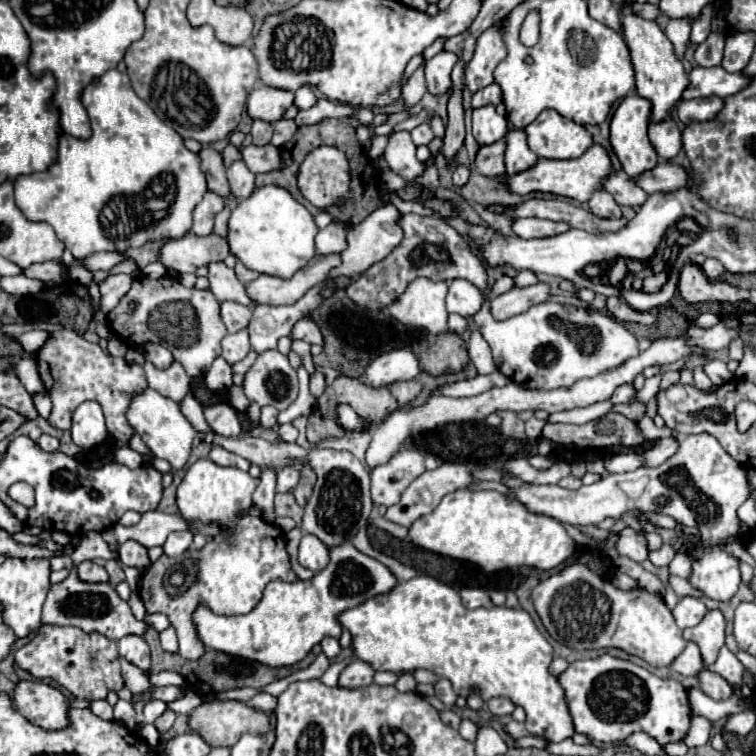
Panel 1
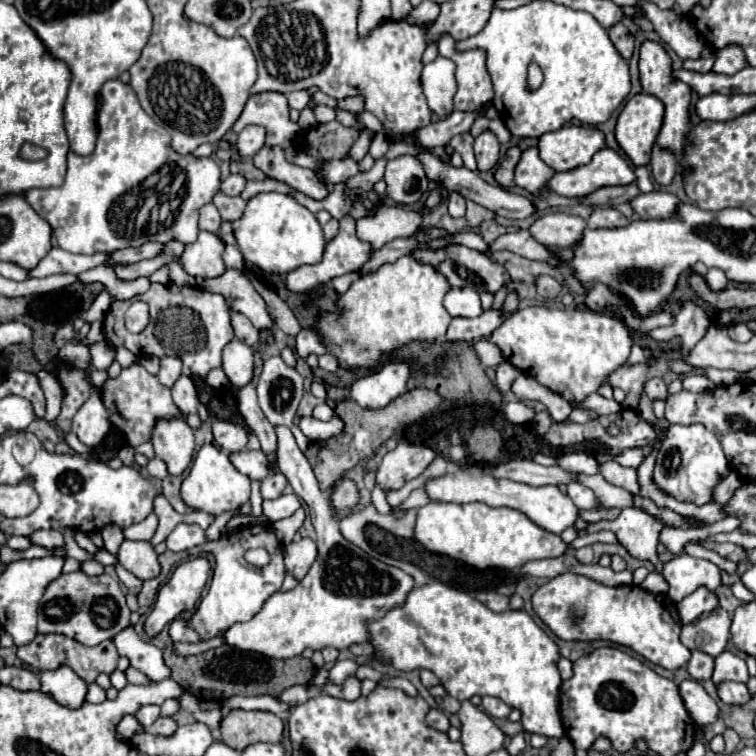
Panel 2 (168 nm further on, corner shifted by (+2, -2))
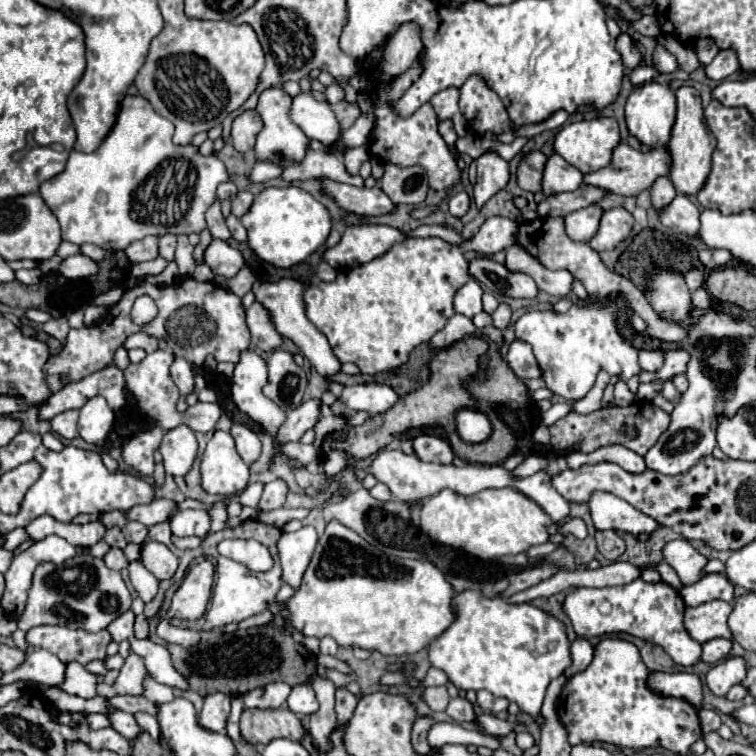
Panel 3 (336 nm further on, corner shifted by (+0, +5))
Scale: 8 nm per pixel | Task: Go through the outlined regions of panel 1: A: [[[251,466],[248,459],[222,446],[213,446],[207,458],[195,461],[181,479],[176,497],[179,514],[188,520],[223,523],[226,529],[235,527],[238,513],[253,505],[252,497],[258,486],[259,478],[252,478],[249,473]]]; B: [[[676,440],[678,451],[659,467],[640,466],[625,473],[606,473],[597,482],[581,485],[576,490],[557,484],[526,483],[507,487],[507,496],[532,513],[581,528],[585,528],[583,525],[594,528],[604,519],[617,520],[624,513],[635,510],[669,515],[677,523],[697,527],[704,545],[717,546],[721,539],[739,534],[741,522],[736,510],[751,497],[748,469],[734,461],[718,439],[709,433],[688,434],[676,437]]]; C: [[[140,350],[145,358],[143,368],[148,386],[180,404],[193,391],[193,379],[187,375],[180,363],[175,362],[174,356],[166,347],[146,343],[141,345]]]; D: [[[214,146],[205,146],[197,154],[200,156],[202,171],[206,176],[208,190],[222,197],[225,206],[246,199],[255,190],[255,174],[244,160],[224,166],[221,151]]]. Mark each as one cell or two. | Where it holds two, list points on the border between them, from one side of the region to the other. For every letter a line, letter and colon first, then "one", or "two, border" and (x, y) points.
A: two, border (207, 458), (209, 457), (218, 464), (235, 466), (248, 472)
B: one
C: two, border (145, 360), (149, 360), (158, 367), (166, 367), (175, 362)
D: two, border (227, 167), (225, 169), (225, 176), (230, 188), (232, 203)

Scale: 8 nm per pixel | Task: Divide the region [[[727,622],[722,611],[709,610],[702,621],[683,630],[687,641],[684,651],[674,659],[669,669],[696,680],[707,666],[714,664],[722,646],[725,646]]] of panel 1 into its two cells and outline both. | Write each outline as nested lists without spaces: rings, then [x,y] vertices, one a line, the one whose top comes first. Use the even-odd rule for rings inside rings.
[[[709,610],[702,621],[694,627],[683,630],[684,640],[698,645],[704,666],[714,664],[722,646],[725,646],[727,622],[722,611]]]
[[[687,642],[684,651],[669,666],[672,673],[674,669],[686,677],[692,677],[693,680],[696,680],[697,675],[705,668],[701,651],[698,645],[693,642]]]

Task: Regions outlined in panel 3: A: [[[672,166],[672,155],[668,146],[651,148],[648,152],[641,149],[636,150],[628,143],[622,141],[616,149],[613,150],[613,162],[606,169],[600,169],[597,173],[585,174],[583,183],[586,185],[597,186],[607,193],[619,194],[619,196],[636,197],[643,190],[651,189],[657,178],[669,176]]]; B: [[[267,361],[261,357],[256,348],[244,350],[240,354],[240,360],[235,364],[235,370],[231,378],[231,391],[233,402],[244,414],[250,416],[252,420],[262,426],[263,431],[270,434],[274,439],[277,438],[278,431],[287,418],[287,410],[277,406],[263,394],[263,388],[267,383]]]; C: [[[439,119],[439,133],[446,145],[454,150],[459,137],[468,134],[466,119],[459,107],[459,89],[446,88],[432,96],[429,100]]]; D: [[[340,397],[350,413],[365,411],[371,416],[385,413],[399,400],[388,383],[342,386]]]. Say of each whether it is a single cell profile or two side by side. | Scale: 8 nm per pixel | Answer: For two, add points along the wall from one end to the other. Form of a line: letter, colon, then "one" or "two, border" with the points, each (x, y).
A: one
B: one
C: two, border (439, 121), (449, 120), (458, 137)
D: one

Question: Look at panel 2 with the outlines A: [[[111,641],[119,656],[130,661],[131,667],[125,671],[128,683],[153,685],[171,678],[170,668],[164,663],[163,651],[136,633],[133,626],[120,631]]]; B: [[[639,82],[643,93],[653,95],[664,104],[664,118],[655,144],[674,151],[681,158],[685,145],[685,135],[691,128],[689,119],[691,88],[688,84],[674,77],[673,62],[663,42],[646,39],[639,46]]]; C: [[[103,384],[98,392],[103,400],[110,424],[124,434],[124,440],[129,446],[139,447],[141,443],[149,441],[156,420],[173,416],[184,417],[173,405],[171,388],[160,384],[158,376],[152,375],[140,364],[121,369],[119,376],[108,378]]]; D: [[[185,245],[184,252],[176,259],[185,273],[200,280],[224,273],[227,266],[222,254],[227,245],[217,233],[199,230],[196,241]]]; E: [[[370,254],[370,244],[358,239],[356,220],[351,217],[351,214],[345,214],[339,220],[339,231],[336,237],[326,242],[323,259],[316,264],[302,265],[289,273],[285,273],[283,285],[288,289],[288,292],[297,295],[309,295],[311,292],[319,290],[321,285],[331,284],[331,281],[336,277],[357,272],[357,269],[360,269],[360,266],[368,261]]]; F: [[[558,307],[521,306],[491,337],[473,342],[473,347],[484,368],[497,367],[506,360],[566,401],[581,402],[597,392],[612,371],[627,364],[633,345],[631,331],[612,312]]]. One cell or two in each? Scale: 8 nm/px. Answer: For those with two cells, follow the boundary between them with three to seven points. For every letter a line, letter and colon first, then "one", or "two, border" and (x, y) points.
A: two, border (131, 667), (138, 668), (154, 682)
B: one
C: one
D: one
E: one
F: two, border (487, 340), (499, 349), (504, 359)

